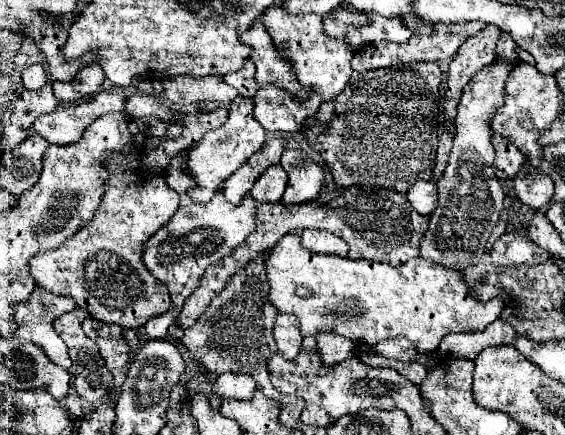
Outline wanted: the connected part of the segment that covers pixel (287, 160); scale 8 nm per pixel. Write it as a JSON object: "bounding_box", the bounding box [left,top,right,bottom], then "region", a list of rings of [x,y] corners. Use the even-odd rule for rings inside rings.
{"bounding_box":[280,148,324,204],"region":[[[294,148],[284,150],[280,158],[280,166],[288,172],[288,186],[282,196],[284,204],[300,204],[312,200],[324,182],[324,170],[310,156],[302,152],[294,152]]]}

